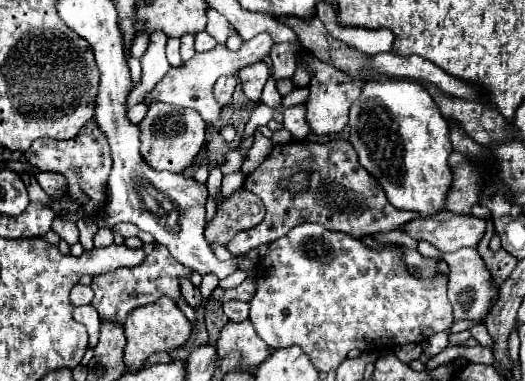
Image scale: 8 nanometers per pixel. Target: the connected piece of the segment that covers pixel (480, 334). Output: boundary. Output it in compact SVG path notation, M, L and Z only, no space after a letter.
M480 323L480 325L474 325L472 329L472 335L474 335L474 339L482 345L482 347L488 347L488 349L492 349L492 345L494 345L494 339L488 335L488 331L486 331L486 327Z

